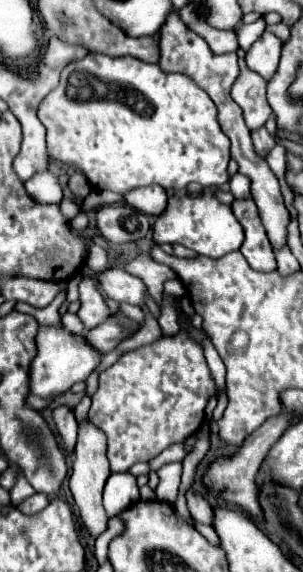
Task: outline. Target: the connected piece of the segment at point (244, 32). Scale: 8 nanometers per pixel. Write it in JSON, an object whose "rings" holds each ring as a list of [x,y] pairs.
{"rings":[[[260,18],[258,22],[254,22],[254,24],[244,24],[244,26],[240,26],[240,32],[238,32],[240,48],[248,52],[250,46],[264,34],[264,30],[266,30],[266,24],[264,24],[262,18]]]}

